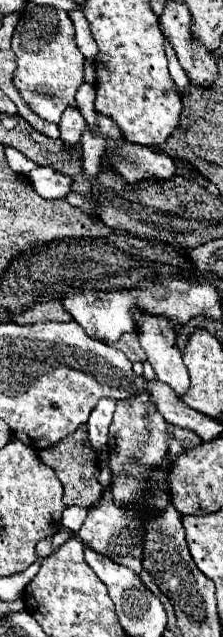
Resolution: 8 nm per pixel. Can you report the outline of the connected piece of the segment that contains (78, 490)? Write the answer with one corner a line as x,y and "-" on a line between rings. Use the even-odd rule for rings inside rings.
79,427
75,433
67,435
65,439
61,439
61,443
55,443
53,447
41,449
37,451
39,459
43,463
47,463
59,477
59,481
63,483
63,503
65,505
81,505
81,507
91,507
93,503
97,503
97,499
101,497
101,485
97,481
99,477
99,467
97,467
97,457
91,449
91,443
87,439
87,429

